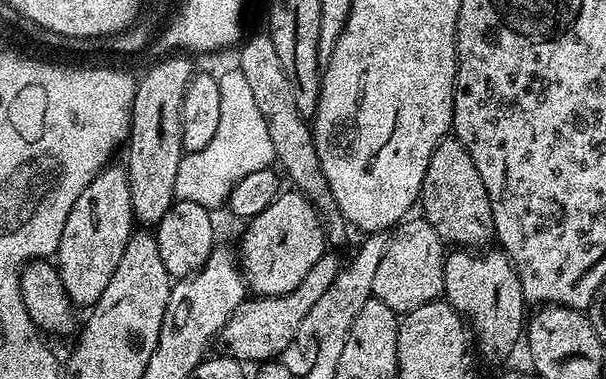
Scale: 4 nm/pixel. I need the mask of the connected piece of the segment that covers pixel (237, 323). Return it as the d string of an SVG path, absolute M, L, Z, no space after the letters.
M333 251L323 252L316 266L308 270L304 282L300 282L300 286L288 295L254 296L243 300L242 305L232 314L232 318L228 318L224 329L225 355L243 362L249 362L249 360L265 362L281 357L283 355L281 352L289 344L291 347L295 343L300 322L304 322L304 314L308 314L308 310L312 310L312 306L316 306L318 299L323 296L324 290L328 290L328 286L336 282L336 274L342 269L343 261L338 260L337 254Z

